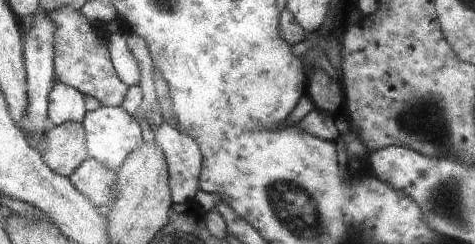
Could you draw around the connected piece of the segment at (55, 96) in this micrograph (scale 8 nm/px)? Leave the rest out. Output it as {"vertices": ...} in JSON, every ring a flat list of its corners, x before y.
{"vertices":[[57,79,49,92,48,121,50,125,61,125,68,121,82,121,84,118,86,95,74,87]]}

